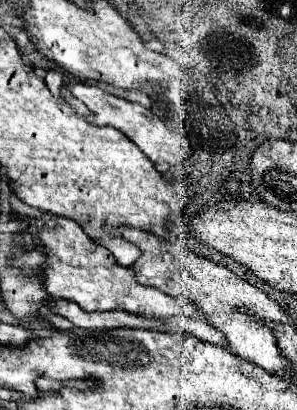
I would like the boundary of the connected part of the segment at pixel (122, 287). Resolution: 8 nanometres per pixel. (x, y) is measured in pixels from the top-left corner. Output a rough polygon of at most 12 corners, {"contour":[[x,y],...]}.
{"contour":[[32,218],[44,286],[88,312],[206,322],[192,300],[138,284],[74,220]]}

